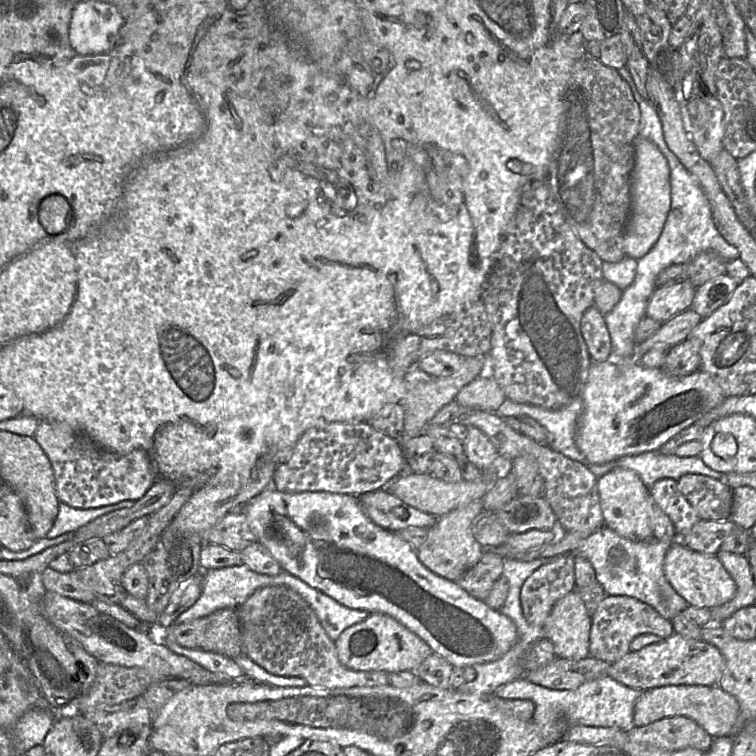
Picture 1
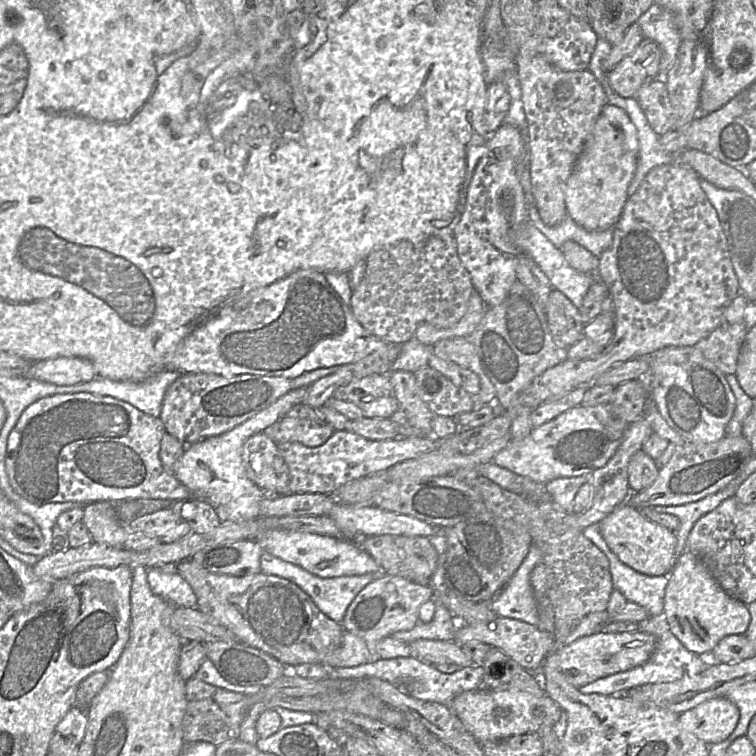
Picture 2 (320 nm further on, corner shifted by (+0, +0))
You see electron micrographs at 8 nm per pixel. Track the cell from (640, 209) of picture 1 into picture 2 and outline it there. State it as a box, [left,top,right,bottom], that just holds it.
[565,104,638,230]

